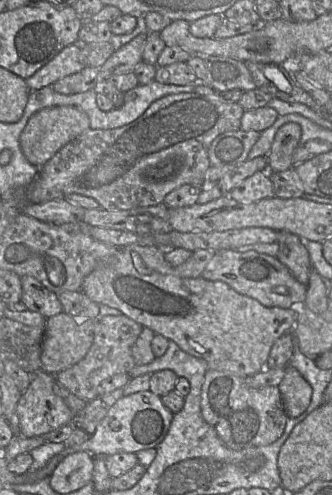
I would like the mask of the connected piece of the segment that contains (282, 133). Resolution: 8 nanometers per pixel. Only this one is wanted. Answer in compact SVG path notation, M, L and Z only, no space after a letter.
M290 122L281 126L267 155L268 173L282 172L293 167L292 156L299 146L301 128Z

